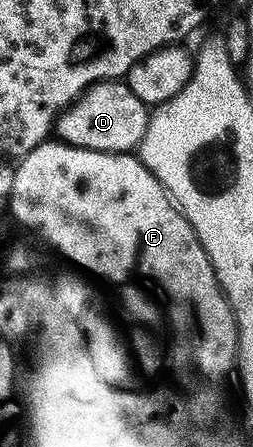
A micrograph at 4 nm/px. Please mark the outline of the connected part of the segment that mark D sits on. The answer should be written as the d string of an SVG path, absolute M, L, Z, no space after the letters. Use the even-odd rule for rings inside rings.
M102 81L73 102L55 123L54 132L64 145L102 153L134 154L149 131L152 110L123 81Z

